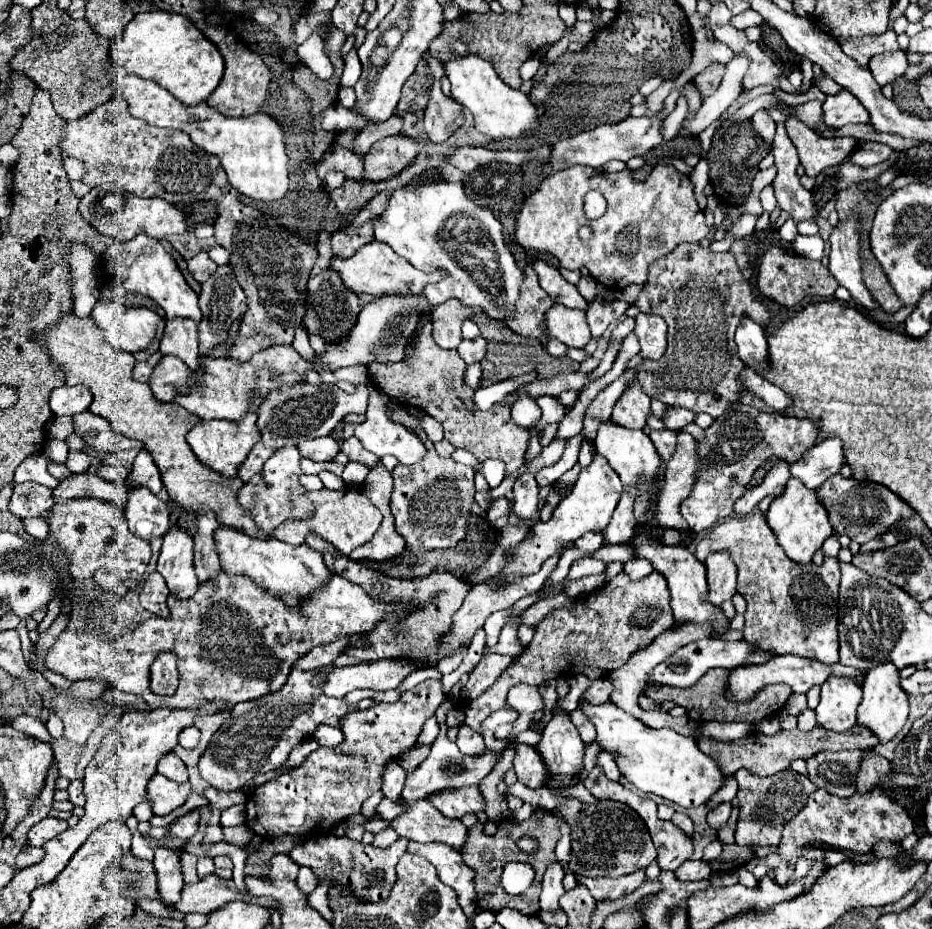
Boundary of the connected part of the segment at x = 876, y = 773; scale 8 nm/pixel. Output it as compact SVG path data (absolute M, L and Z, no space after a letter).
M873 749L863 751L863 765L857 773L857 791L869 791L873 785L879 785L879 779L891 771L891 763L877 755Z

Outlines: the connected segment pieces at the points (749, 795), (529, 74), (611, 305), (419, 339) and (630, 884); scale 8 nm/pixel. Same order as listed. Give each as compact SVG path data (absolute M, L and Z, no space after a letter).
M739 769L733 775L739 783L739 821L735 829L735 843L737 845L779 845L783 825L795 817L807 805L807 797L813 793L815 785L809 777L799 775L791 769L779 771L769 777L757 777L751 771Z
M529 57L521 67L519 67L519 75L521 75L521 79L533 79L535 77L535 73L537 73L537 69L539 69L539 65L541 65L541 61L539 61L539 57Z
M595 299L593 303L589 303L587 323L589 323L589 329L591 329L591 337L599 339L613 319L619 319L619 317L625 315L627 307L629 307L629 303L619 301L619 299L617 301L599 301L599 299Z
M421 317L421 327L411 337L403 361L397 363L379 363L373 361L367 365L369 381L383 391L391 401L399 405L415 405L443 425L445 439L456 448L473 453L479 463L487 459L499 459L505 463L507 475L517 471L523 465L523 455L527 449L529 431L515 425L509 417L509 409L503 407L503 401L495 403L489 411L479 411L473 403L475 389L469 389L463 383L465 361L457 355L455 349L441 349L431 337L431 321Z
M639 869L639 871L631 873L631 877L617 877L617 879L609 879L609 877L599 877L599 879L577 877L577 881L587 885L595 899L617 899L617 897L621 897L625 893L635 891L645 881L645 871Z

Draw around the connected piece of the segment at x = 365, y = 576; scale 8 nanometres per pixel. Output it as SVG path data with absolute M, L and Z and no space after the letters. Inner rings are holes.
M309 535L305 543L323 555L329 571L335 571L341 577L345 577L347 581L357 583L359 587L363 587L365 593L371 593L373 597L379 597L381 601L415 601L415 605L419 605L419 609L411 609L411 613L407 613L407 617L403 617L403 621L381 621L381 625L375 627L365 637L367 645L347 647L333 661L335 667L375 663L375 661L383 661L383 659L409 657L409 661L415 661L419 657L431 657L431 653L435 653L435 649L439 649L439 637L443 633L447 633L447 629L451 629L451 617L455 615L455 609L459 609L459 605L463 605L467 593L471 591L471 585L467 581L463 581L451 573L431 573L429 577L423 577L423 579L393 579L379 571L363 567L361 563L351 561L349 557L343 557L331 543L323 541L321 537ZM431 601L435 601L435 605L431 605Z

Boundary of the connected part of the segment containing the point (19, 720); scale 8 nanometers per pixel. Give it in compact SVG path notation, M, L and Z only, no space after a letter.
M21 715L11 719L10 724L16 730L26 732L29 735L33 735L41 741L54 742L55 740L49 734L46 726L33 717Z

